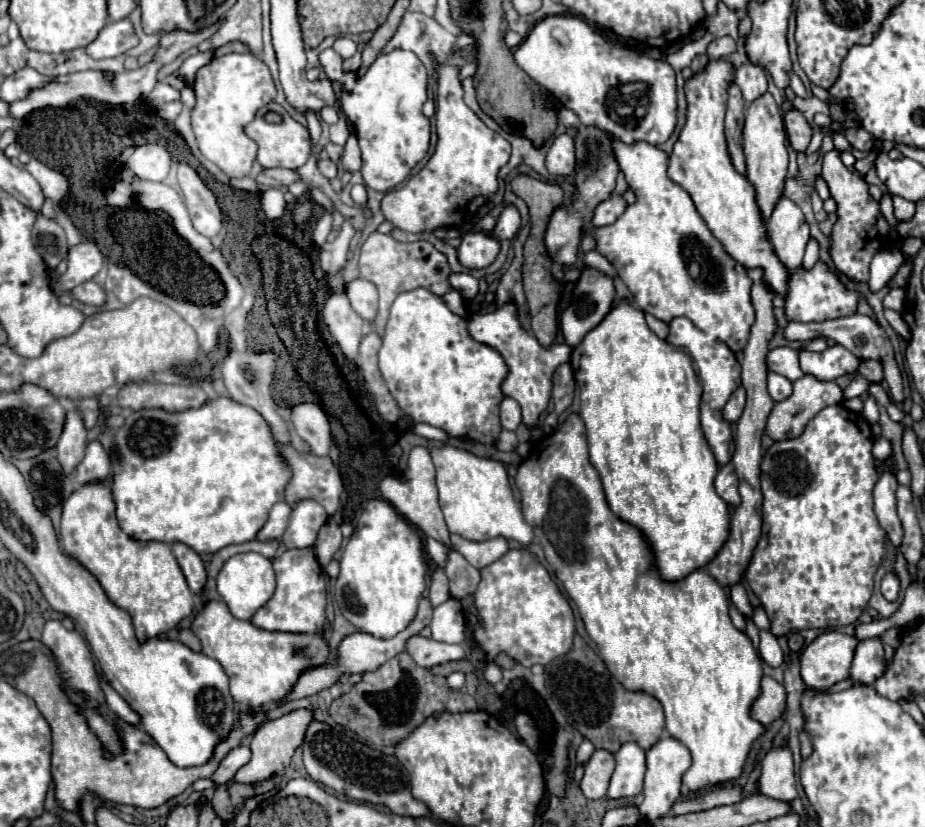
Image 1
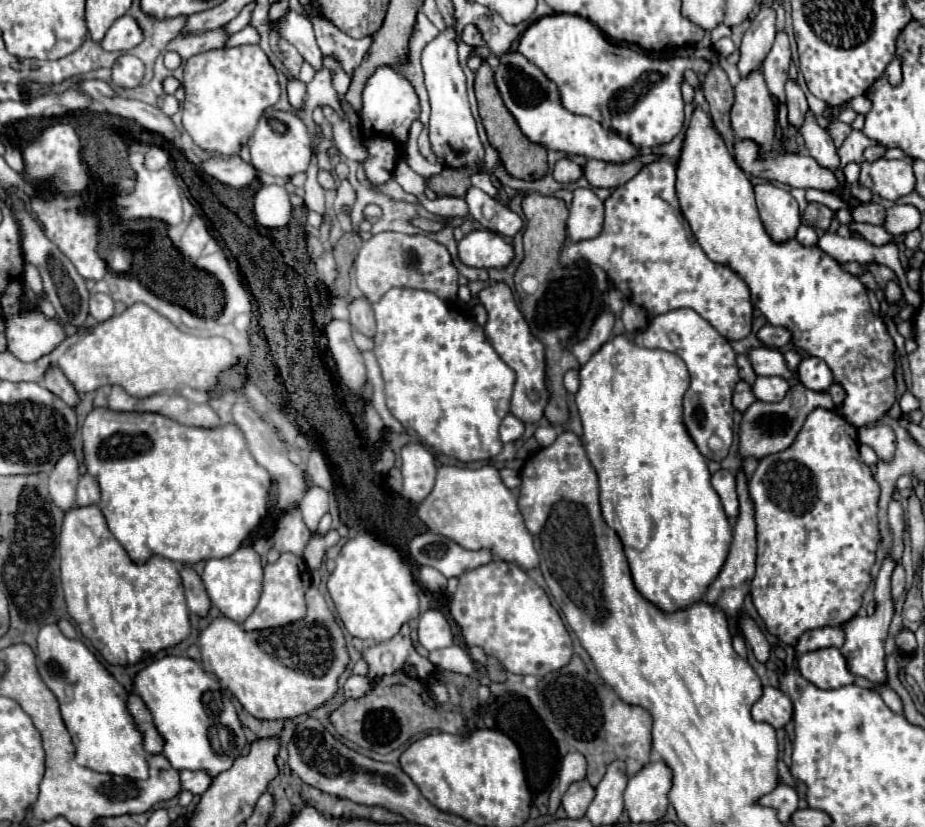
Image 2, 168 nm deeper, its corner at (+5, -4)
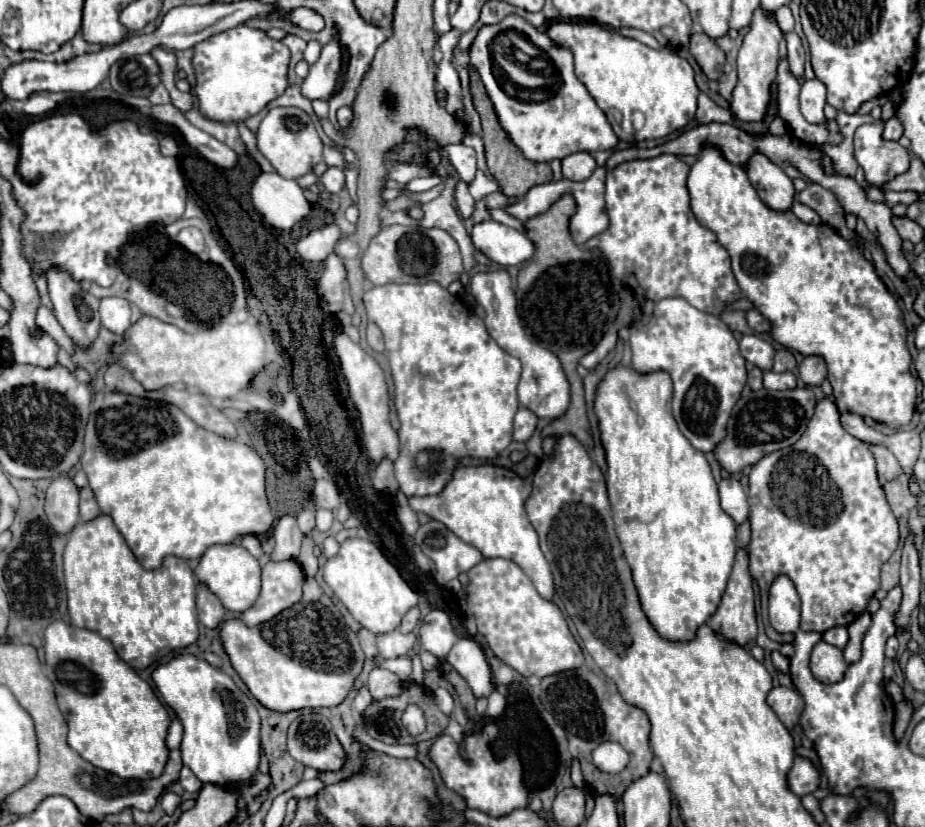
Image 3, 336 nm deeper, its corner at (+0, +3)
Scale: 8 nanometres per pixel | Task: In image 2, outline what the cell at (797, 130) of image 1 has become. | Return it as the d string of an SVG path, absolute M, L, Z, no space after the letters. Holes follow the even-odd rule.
M787 80L787 84L785 84L785 92L787 92L787 108L789 108L789 116L787 116L789 126L793 126L795 130L799 130L799 126L803 124L803 118L805 118L805 114L809 110L805 94L791 80Z

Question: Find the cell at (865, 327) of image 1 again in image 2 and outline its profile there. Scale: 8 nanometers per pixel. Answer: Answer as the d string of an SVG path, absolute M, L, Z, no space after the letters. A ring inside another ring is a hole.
M763 326L759 332L757 332L759 340L769 346L769 348L783 348L783 346L789 346L791 344L791 332L783 326Z

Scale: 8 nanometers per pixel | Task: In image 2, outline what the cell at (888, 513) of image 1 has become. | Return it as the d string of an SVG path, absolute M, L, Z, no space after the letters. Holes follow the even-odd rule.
M889 556L883 558L879 576L875 580L875 614L867 618L855 616L853 620L847 622L845 626L845 644L841 648L841 654L847 660L847 668L855 676L863 676L875 684L887 684L887 670L885 670L885 640L887 640L887 630L893 618L893 598L891 598L891 574L893 574L895 562Z

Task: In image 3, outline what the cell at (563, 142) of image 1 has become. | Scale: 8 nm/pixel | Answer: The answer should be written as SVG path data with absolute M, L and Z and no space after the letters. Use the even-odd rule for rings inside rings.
M578 151L562 159L562 175L564 179L570 181L584 181L592 175L594 169L596 169L596 161L586 151Z

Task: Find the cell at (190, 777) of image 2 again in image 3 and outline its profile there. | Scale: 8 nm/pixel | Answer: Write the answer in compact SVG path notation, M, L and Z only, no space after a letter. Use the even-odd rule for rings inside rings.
M182 767L182 773L180 773L180 785L184 787L184 791L190 791L190 793L198 793L200 787L202 787L202 781L196 779L196 775L190 771L190 767Z

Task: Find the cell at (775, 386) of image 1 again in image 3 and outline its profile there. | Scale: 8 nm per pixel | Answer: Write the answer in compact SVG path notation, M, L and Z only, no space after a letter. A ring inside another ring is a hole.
M766 371L766 373L764 373L764 387L766 387L768 391L794 389L794 387L796 387L796 377L794 377L794 373L790 373L790 371L786 371L786 373Z

